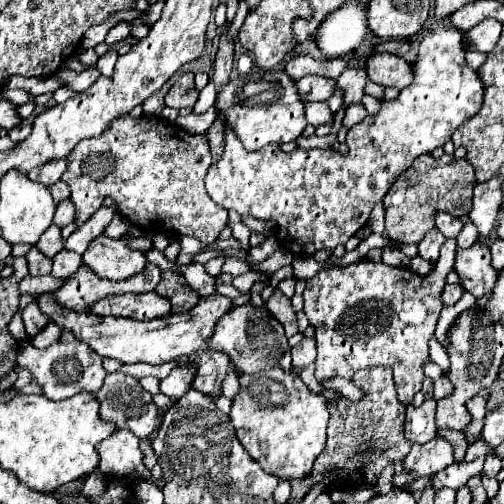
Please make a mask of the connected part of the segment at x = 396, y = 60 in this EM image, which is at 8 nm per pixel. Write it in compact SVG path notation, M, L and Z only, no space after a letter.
M377 53L367 61L367 75L373 83L383 87L405 89L415 79L415 69L409 61L389 53Z

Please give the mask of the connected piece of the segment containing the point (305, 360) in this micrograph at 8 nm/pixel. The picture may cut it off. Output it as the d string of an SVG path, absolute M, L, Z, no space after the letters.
M303 337L303 341L299 345L293 347L293 367L295 369L303 369L307 367L309 363L315 361L315 337Z

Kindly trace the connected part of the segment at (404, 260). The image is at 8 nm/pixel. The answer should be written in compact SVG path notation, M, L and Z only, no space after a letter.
M383 247L383 257L381 257L383 263L387 265L395 265L395 267L407 267L409 265L409 257L403 255L403 251L399 249L391 249L391 247Z

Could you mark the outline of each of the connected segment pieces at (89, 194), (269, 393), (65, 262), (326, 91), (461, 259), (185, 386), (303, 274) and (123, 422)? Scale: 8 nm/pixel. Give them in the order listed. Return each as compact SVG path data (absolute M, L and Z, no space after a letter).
M121 115L99 137L83 139L71 151L63 181L71 189L77 209L75 225L81 227L105 197L115 201L117 213L145 233L191 235L209 245L227 225L227 211L205 191L203 175L211 165L211 147L205 133L189 133L155 115L137 119Z
M271 369L263 375L245 377L241 379L241 393L233 399L233 407L229 413L229 419L237 431L237 439L245 447L245 451L271 475L279 479L301 479L311 473L311 467L317 459L317 455L325 449L325 431L329 423L329 411L327 411L327 399L323 395L317 395L307 389L307 385L301 381L301 377L293 371L279 371Z
M59 251L53 257L53 271L51 271L51 275L61 277L61 279L67 279L67 275L73 275L81 267L81 263L83 261L81 261L81 255L79 253Z
M303 77L297 81L299 95L303 95L303 101L327 101L335 91L337 81L329 77Z
M479 241L467 249L457 249L455 271L461 277L463 289L477 299L489 297L499 277L499 271L491 265L489 247Z
M183 363L175 367L163 381L161 381L161 393L169 395L171 399L181 399L189 389L195 379L195 365L193 363Z
M299 255L293 261L293 269L295 269L295 279L311 279L317 271L323 269L321 263L317 263L313 257L309 255Z
M119 371L109 373L105 377L103 387L97 393L97 399L101 401L103 419L111 419L119 429L129 429L139 439L151 437L153 431L157 431L157 427L163 421L163 417L159 413L159 407L153 403L153 395L147 393L133 377L129 377L125 373L119 373Z

